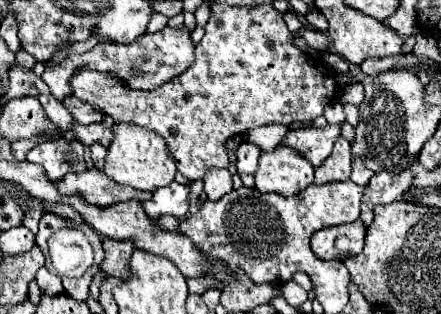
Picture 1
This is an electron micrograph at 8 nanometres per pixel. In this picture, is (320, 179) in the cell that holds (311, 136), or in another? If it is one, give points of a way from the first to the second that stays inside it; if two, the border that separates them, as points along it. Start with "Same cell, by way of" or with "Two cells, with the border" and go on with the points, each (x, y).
Two cells, with the border (315, 168), (319, 167), (332, 154), (334, 145), (341, 136)

